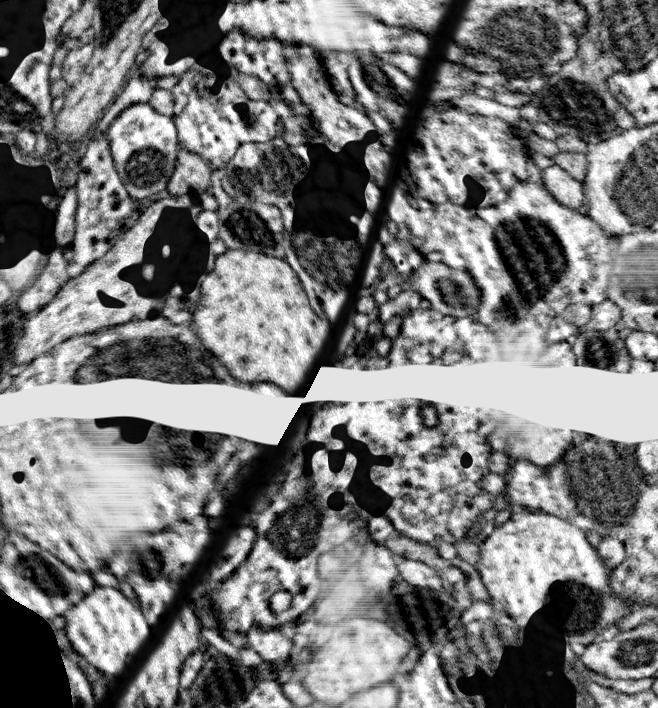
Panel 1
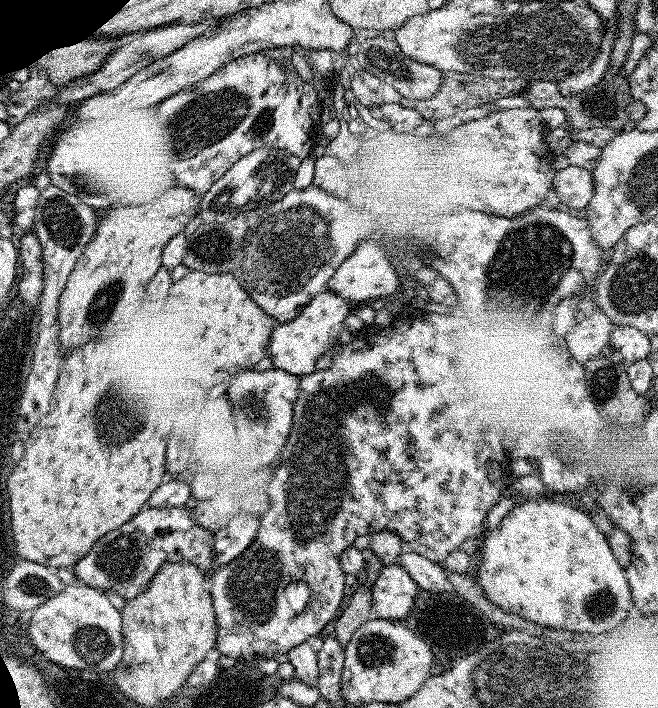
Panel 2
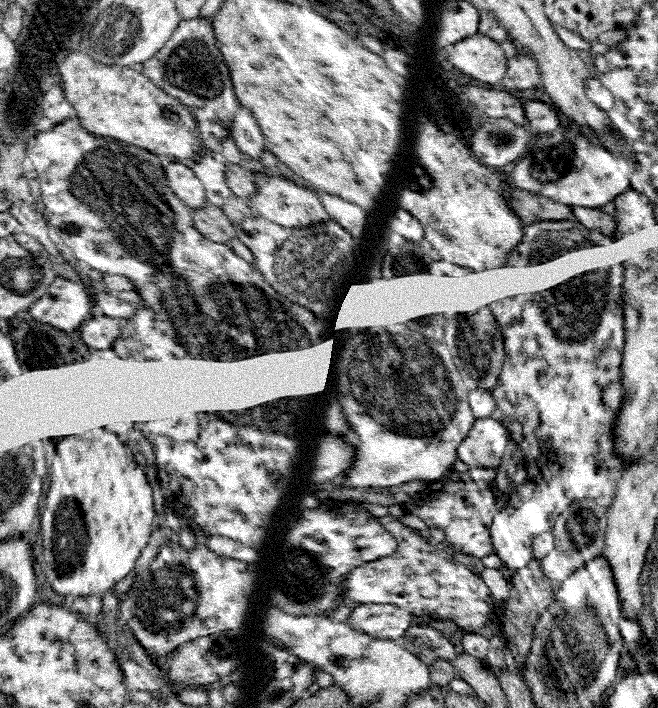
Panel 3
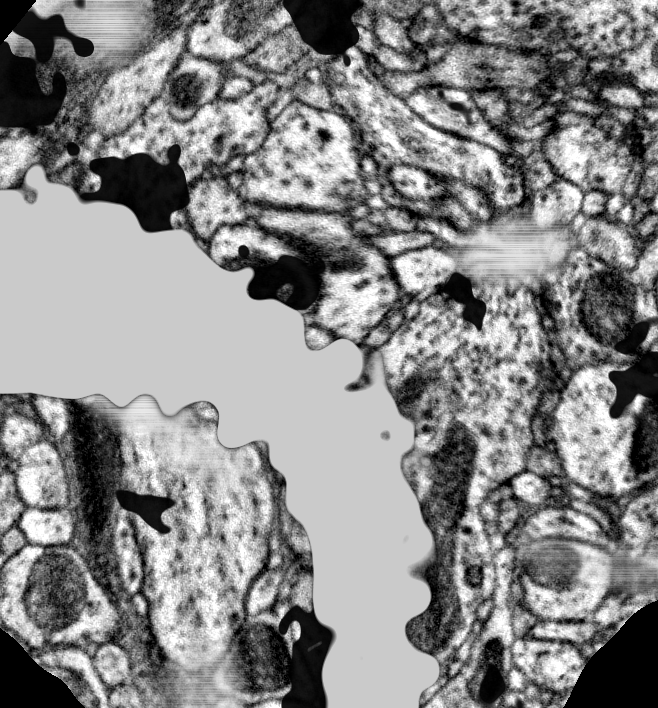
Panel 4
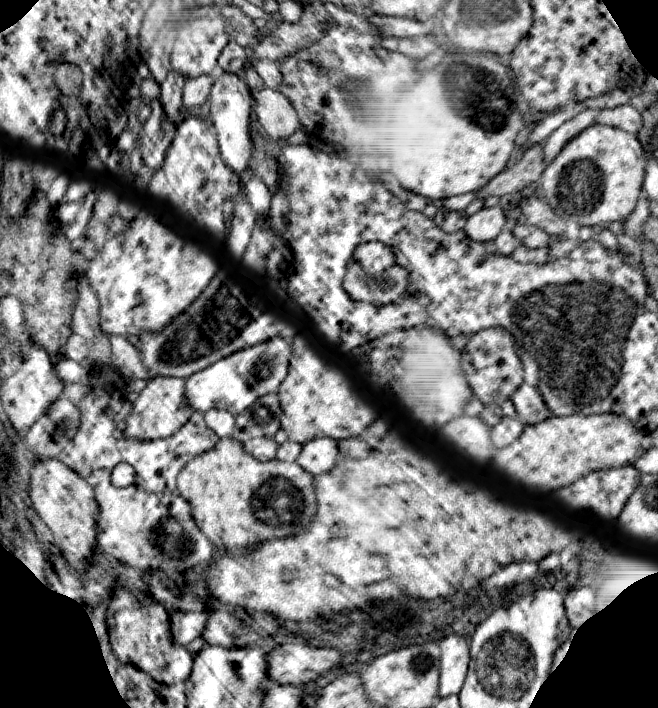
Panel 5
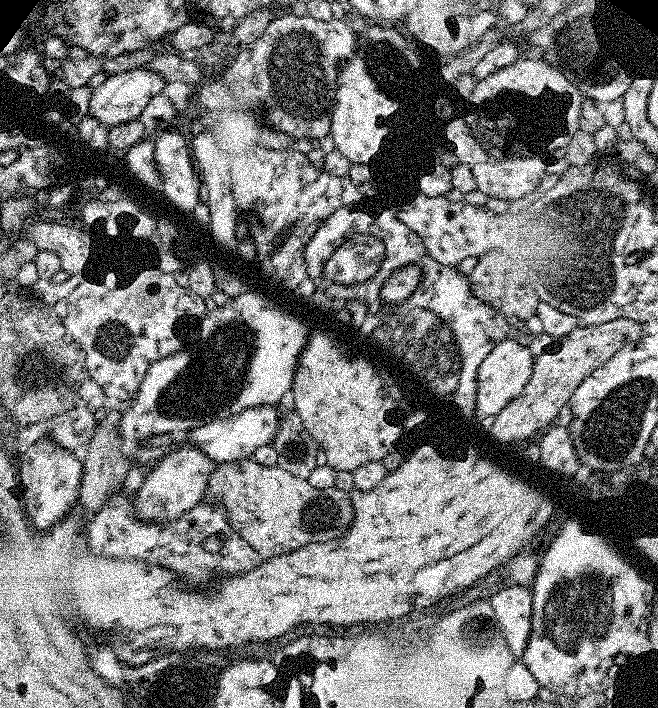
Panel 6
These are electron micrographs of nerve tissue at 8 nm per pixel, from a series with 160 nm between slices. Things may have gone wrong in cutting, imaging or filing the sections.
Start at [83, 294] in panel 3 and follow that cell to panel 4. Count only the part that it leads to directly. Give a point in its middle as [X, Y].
[567, 522]

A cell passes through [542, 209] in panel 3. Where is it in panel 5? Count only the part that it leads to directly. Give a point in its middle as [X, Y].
[222, 630]

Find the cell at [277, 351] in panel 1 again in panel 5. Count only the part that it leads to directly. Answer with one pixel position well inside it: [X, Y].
[324, 390]

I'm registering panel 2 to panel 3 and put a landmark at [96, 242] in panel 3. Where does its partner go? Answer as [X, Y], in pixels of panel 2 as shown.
[321, 594]

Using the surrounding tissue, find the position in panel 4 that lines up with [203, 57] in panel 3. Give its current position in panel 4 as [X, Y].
[254, 655]

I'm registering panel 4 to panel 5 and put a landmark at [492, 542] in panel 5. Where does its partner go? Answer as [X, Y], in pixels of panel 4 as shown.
[162, 548]

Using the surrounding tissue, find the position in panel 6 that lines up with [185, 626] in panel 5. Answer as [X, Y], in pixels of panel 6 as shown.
[286, 646]

